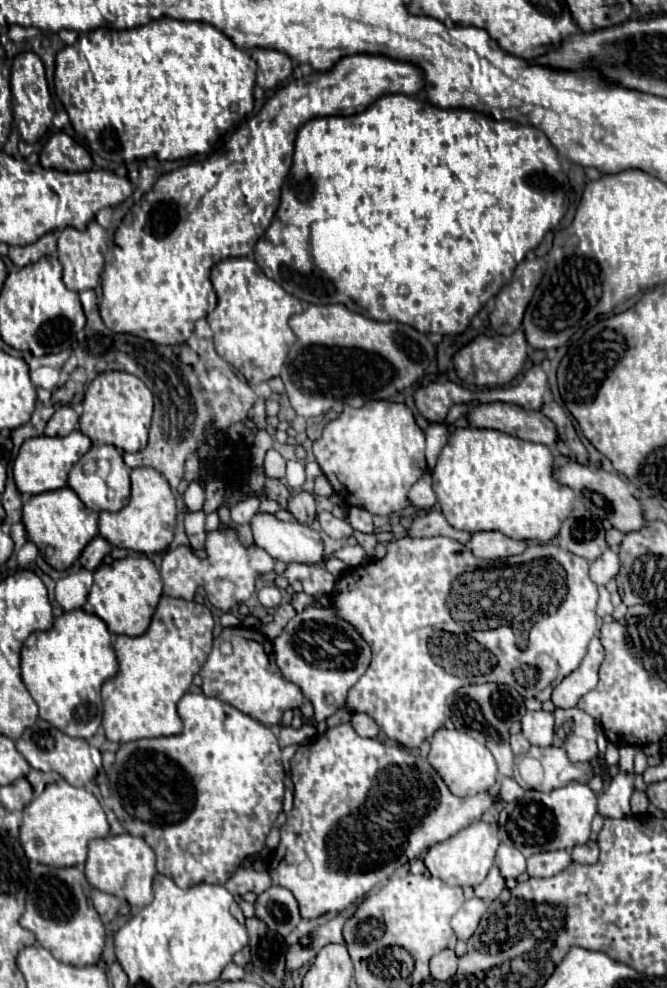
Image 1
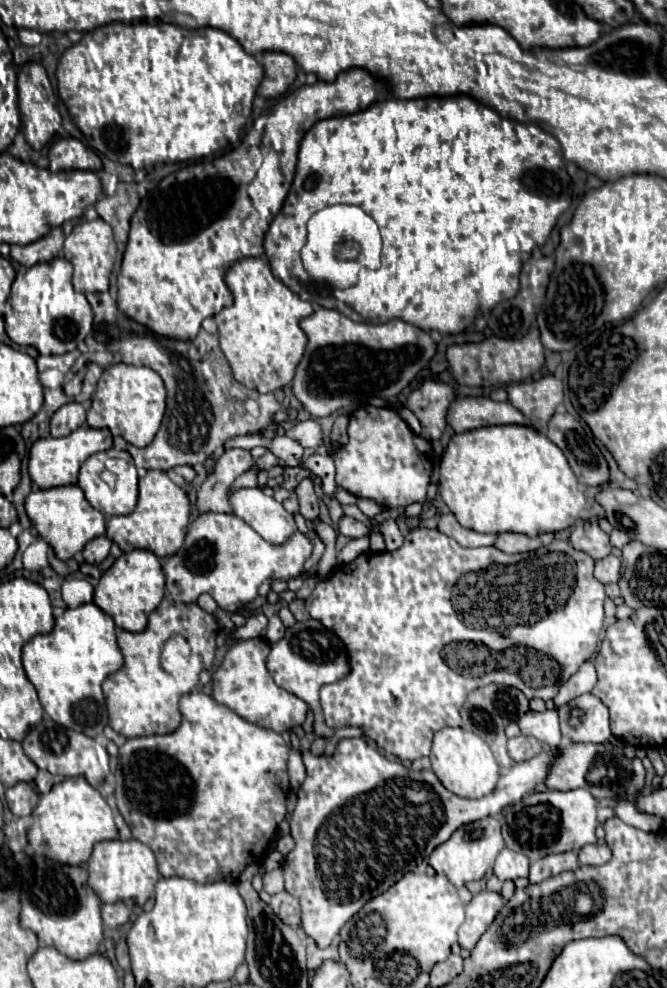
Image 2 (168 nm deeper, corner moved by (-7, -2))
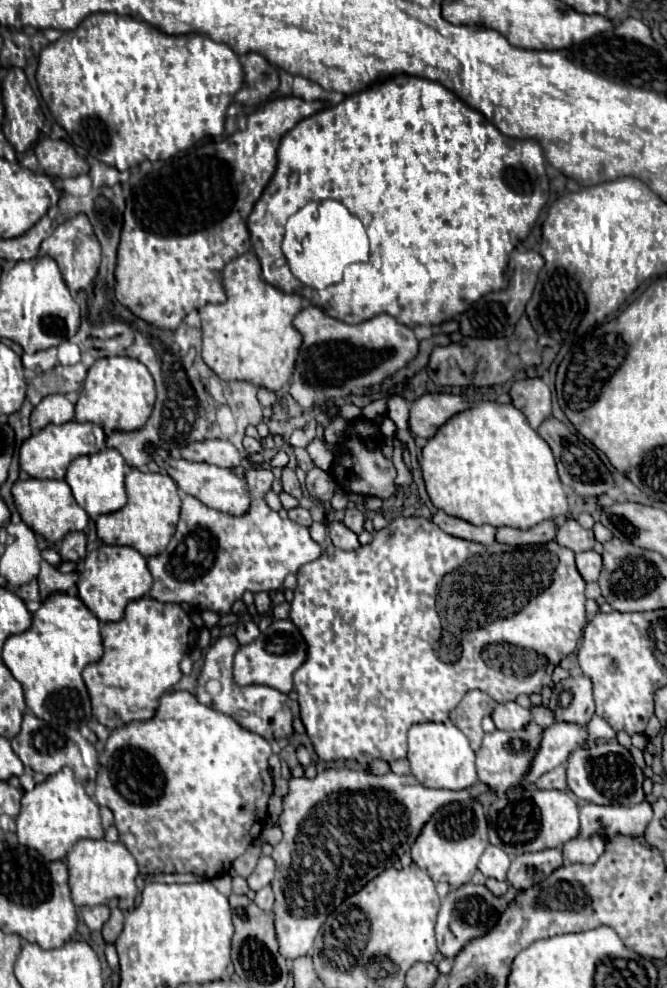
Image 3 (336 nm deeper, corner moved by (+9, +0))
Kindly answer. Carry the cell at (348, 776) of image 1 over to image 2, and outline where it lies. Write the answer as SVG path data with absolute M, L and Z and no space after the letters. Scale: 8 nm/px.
M344 738L344 740L340 740L338 746L336 746L336 750L334 750L334 754L332 754L330 758L326 758L326 756L314 756L312 752L302 752L302 760L304 760L304 766L306 766L306 778L304 778L300 790L298 790L298 802L296 802L296 808L294 808L292 820L290 820L292 838L296 840L296 848L294 848L290 854L286 854L282 868L284 868L286 890L288 890L292 896L296 896L298 902L300 902L300 910L302 910L302 922L300 922L300 926L302 926L302 930L306 932L306 936L310 936L310 938L316 942L318 948L330 946L330 944L336 940L340 928L366 904L366 892L364 892L366 886L368 886L368 900L374 898L376 894L382 894L382 892L388 890L392 884L396 884L406 872L414 872L418 856L422 856L422 858L426 860L436 846L440 846L442 842L446 842L446 840L452 836L452 832L454 832L456 828L460 828L462 824L468 824L468 822L486 818L486 816L490 816L490 814L496 816L496 814L500 814L502 808L506 808L508 804L518 802L518 800L524 796L524 792L532 792L538 784L542 784L542 782L546 780L548 770L552 768L552 762L556 762L558 754L560 754L558 748L546 748L546 750L542 750L536 758L514 764L510 770L504 770L504 772L502 772L502 776L498 778L496 788L494 788L490 794L486 794L484 798L470 800L470 798L460 798L460 796L452 794L450 790L446 790L446 788L440 784L440 780L436 778L436 774L434 774L432 770L414 772L414 770L410 770L406 764L402 764L400 760L388 760L388 758L384 758L384 756L376 750L376 746L374 746L372 742L368 742L366 738Z

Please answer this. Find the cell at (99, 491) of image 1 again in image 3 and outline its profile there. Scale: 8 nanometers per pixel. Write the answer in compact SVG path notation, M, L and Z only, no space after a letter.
M108 448L108 450L100 450L96 454L90 454L90 456L74 458L66 470L66 482L72 488L74 500L88 512L90 518L96 518L100 514L116 512L126 504L124 474L126 474L124 458L120 456L120 452Z

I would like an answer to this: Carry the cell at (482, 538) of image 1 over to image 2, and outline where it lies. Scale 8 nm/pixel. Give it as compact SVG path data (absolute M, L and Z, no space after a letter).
M504 532L498 534L496 540L496 548L500 548L506 554L516 554L516 552L530 552L542 546L548 546L556 536L554 534L538 534L534 538L526 536L526 534L514 534L514 532Z

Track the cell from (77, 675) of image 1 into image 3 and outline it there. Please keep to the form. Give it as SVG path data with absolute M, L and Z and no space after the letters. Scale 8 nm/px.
M52 594L32 618L32 626L26 632L6 640L2 660L22 684L26 704L38 718L50 724L80 728L92 718L82 670L102 658L100 622L80 598L70 594Z

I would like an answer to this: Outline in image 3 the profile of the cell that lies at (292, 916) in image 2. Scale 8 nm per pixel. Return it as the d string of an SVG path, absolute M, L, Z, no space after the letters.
M264 886L262 890L258 890L254 902L256 902L264 912L272 912L272 908L274 908L274 894L272 894L272 888L270 888L270 886Z

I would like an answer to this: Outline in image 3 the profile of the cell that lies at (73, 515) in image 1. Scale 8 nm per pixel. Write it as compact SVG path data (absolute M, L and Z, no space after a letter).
M28 478L28 480L18 480L12 486L12 496L16 510L20 512L22 520L36 532L40 534L48 544L60 542L66 534L86 530L88 528L88 514L76 504L70 486L64 480L38 480L38 478Z

